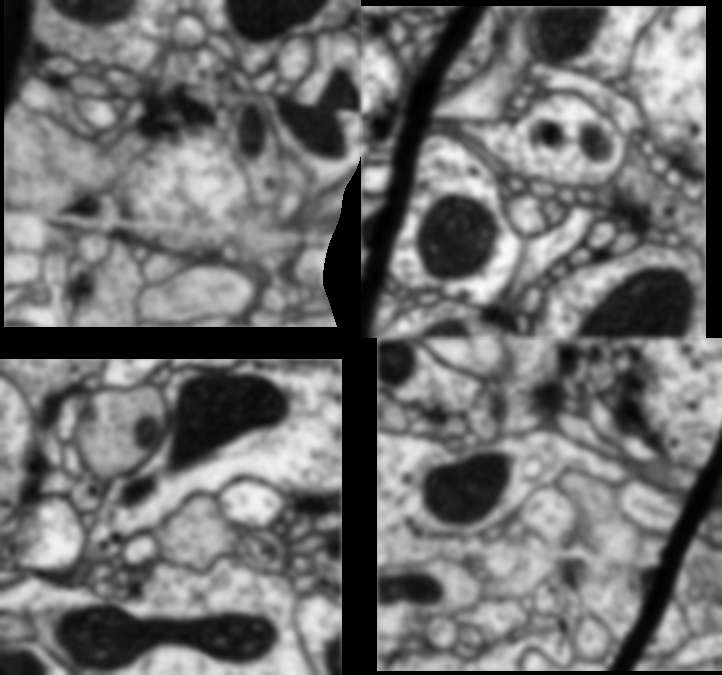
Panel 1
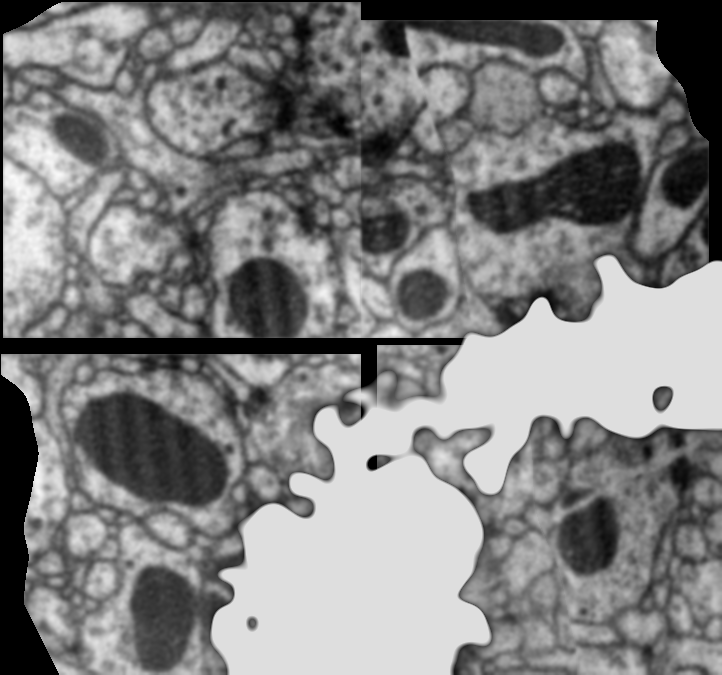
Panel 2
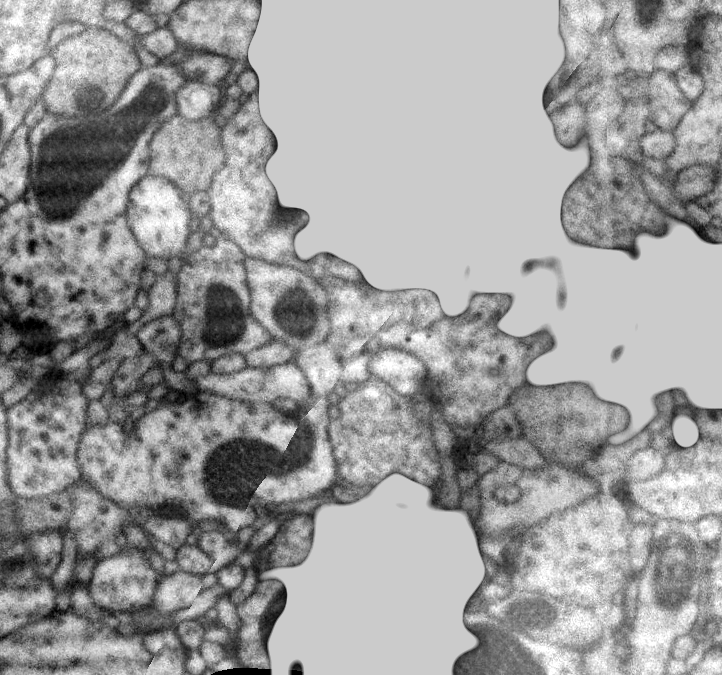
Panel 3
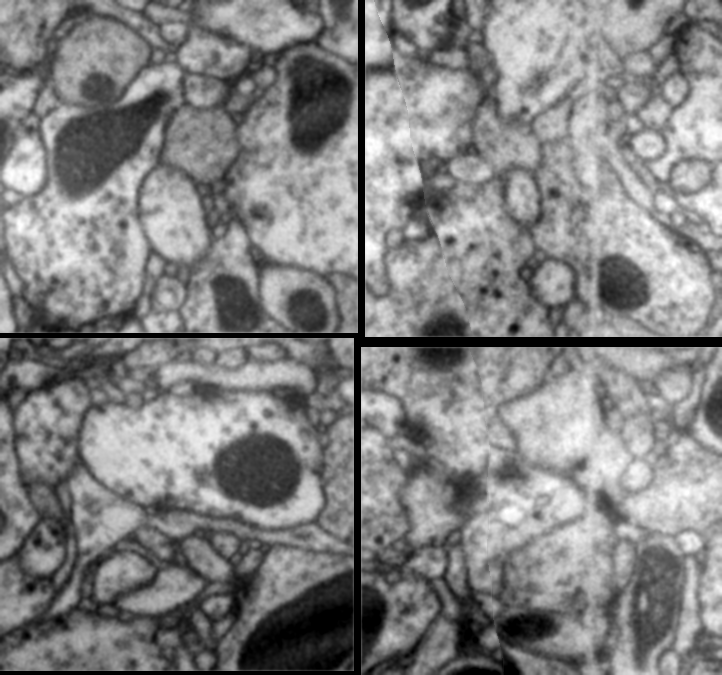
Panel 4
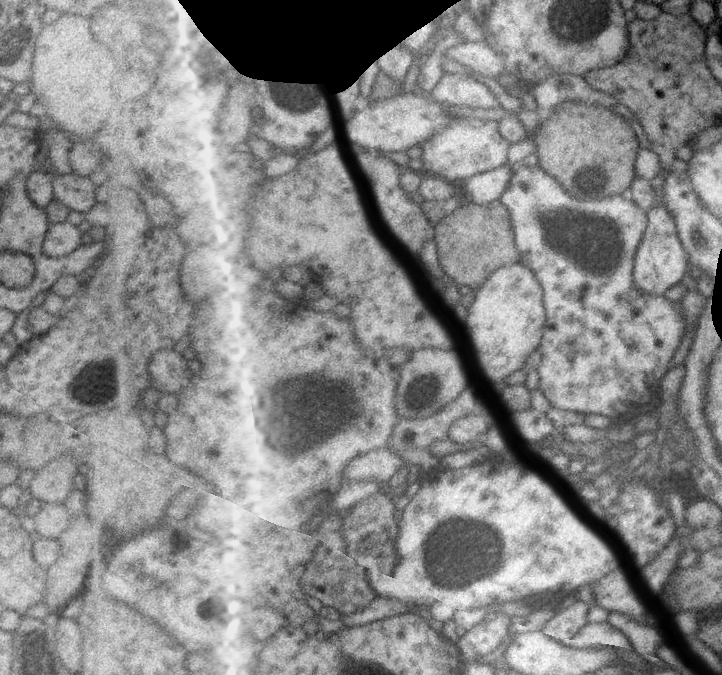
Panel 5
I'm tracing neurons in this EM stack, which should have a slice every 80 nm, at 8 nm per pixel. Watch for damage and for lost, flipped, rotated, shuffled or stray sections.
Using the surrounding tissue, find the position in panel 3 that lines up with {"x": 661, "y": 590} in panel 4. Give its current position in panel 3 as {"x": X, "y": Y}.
{"x": 676, "y": 578}

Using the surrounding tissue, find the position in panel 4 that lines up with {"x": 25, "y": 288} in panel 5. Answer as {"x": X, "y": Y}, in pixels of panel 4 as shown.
{"x": 684, "y": 189}

